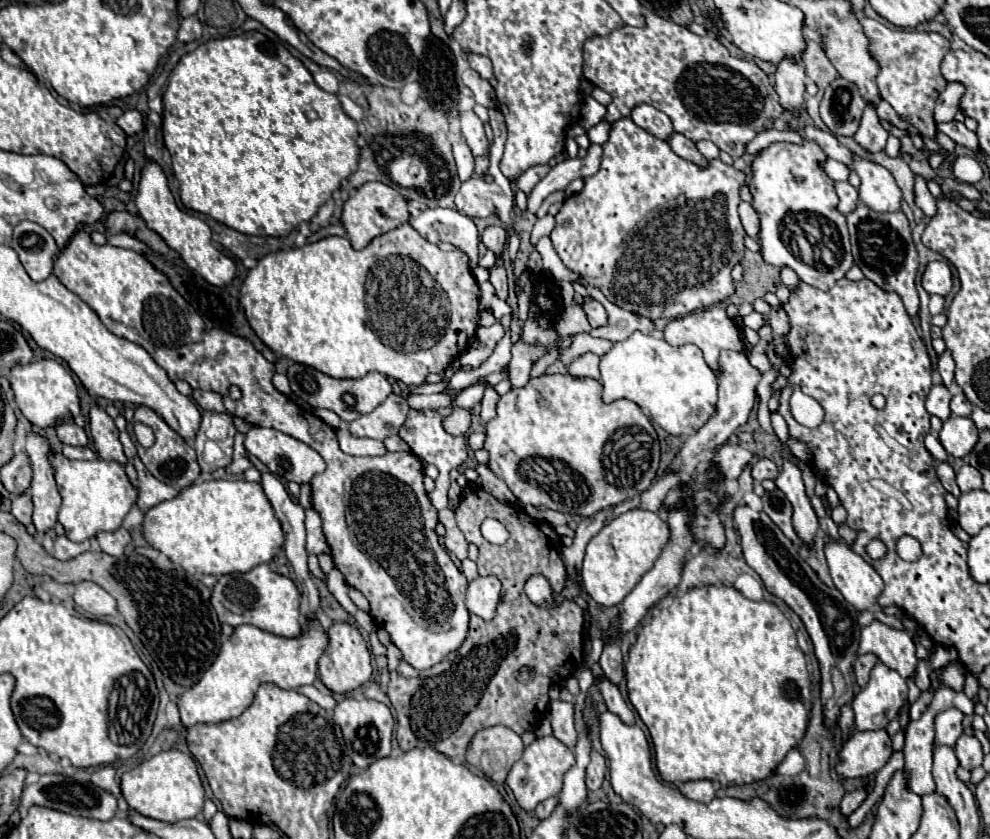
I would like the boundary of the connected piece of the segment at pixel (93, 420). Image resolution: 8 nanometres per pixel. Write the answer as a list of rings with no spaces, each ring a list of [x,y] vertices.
[[[100,407],[90,409],[90,433],[94,439],[94,447],[102,459],[118,461],[120,465],[128,463],[122,451],[122,443],[118,441],[118,429],[112,417]]]

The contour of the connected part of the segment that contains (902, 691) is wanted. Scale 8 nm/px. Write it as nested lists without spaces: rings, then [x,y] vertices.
[[[878,661],[870,673],[870,683],[852,701],[856,729],[870,731],[886,727],[898,715],[898,709],[906,699],[906,681],[896,671]]]

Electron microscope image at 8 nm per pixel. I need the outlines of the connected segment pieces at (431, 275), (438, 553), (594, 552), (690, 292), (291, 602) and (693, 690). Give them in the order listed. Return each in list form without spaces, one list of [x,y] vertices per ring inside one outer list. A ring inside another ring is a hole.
[[[404,223],[398,229],[372,239],[360,251],[352,249],[352,245],[346,237],[326,237],[316,243],[304,245],[300,249],[292,247],[288,251],[268,253],[266,257],[262,257],[258,261],[258,265],[254,269],[248,271],[248,275],[240,287],[240,305],[244,307],[246,319],[248,319],[250,327],[254,329],[254,333],[276,355],[282,355],[286,359],[292,359],[292,361],[308,365],[308,367],[314,367],[314,369],[318,369],[330,377],[338,377],[338,379],[358,379],[370,371],[378,371],[378,373],[382,373],[386,377],[394,377],[406,385],[422,385],[426,381],[428,373],[442,373],[456,355],[462,355],[468,349],[468,339],[474,337],[478,323],[480,323],[478,285],[472,277],[466,257],[460,251],[440,251],[436,245],[424,241],[424,237],[420,237],[420,233],[416,233],[416,229],[412,229],[410,223]]]
[[[78,231],[56,257],[54,275],[100,317],[108,331],[142,345],[172,381],[182,379],[194,389],[220,393],[228,413],[258,427],[278,429],[322,455],[326,469],[310,481],[312,507],[322,519],[334,565],[342,571],[346,583],[362,591],[370,601],[374,623],[388,631],[406,663],[414,669],[430,669],[464,643],[470,619],[464,605],[468,581],[438,543],[438,535],[434,533],[438,511],[426,495],[422,461],[416,455],[346,457],[338,447],[332,427],[312,411],[304,411],[272,385],[274,363],[266,361],[248,339],[230,335],[218,327],[206,329],[202,317],[170,285],[168,277],[136,251],[96,245],[86,231]],[[232,385],[242,391],[240,401],[230,397]]]
[[[630,509],[620,517],[612,519],[602,531],[590,539],[582,563],[582,579],[584,591],[604,607],[614,607],[628,597],[628,593],[640,583],[644,573],[652,569],[656,559],[660,557],[662,547],[670,539],[670,529],[658,513]]]
[[[628,117],[612,125],[610,139],[602,147],[604,157],[600,171],[586,177],[584,189],[568,197],[556,215],[556,227],[550,239],[562,263],[588,285],[598,287],[618,307],[652,321],[688,315],[728,299],[734,293],[730,271],[744,257],[738,187],[746,181],[746,175],[720,159],[710,159],[706,167],[692,165],[692,161],[678,157],[668,141],[652,137],[652,133],[640,129]],[[646,249],[658,251],[654,257],[656,263],[648,261],[644,255]]]
[[[262,563],[248,573],[230,573],[220,575],[214,589],[210,603],[218,613],[222,623],[232,627],[250,623],[264,631],[270,631],[280,637],[296,637],[302,631],[300,623],[300,593],[292,579],[272,571],[270,563]]]
[[[708,585],[708,587],[696,587],[688,593],[676,597],[670,607],[662,609],[658,617],[654,617],[648,625],[642,627],[638,633],[636,645],[630,647],[630,657],[626,663],[626,687],[628,697],[634,709],[638,711],[640,719],[650,731],[654,751],[656,751],[656,769],[660,777],[666,783],[684,783],[694,779],[708,779],[714,783],[720,783],[722,787],[728,785],[744,785],[754,783],[770,777],[778,763],[784,759],[784,755],[790,749],[796,749],[806,733],[808,723],[808,711],[810,711],[810,679],[806,669],[806,657],[802,649],[798,647],[796,633],[790,625],[790,621],[784,617],[784,613],[768,601],[750,601],[742,593],[738,593],[732,585]]]

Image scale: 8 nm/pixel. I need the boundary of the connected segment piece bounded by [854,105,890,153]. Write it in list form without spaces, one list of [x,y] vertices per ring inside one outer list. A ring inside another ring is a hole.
[[[866,105],[864,113],[862,113],[862,119],[860,119],[860,127],[858,127],[854,139],[862,147],[866,147],[870,153],[876,153],[876,151],[886,147],[888,135],[890,133],[880,125],[876,109],[872,109],[872,105]]]

